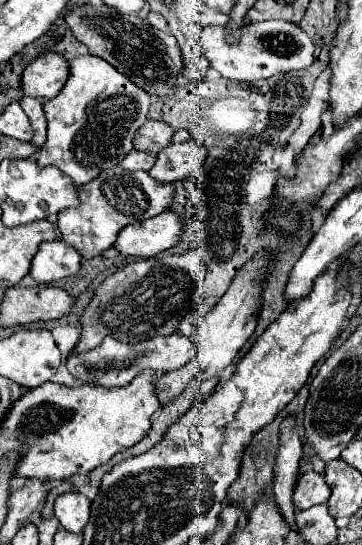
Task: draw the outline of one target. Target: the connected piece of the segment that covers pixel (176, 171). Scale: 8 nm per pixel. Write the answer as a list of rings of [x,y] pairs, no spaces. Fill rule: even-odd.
[[[188,139],[184,143],[170,143],[166,149],[162,149],[156,157],[156,165],[148,171],[158,181],[182,181],[202,169],[206,163],[206,149],[196,143],[194,139]]]

